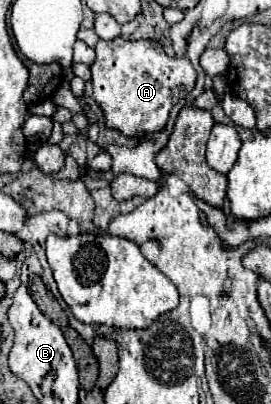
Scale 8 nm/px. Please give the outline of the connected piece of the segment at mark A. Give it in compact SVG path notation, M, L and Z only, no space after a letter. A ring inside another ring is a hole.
M123 38L115 40L99 40L97 42L97 58L91 66L93 74L93 96L97 104L105 112L105 120L109 128L117 128L125 136L143 136L145 132L161 130L169 118L169 110L173 104L177 104L181 98L185 98L195 84L195 70L191 62L183 58L169 58L159 42L153 40L137 40L129 42Z

